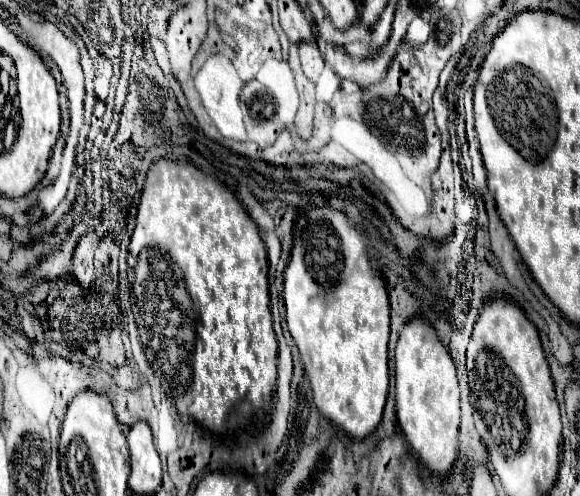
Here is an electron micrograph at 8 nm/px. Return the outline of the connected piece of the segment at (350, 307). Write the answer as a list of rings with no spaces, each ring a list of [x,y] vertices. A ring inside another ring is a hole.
[[[314,207],[302,211],[296,219],[292,257],[284,273],[286,323],[300,351],[304,375],[312,385],[314,403],[326,419],[352,439],[364,439],[376,431],[388,393],[390,305],[382,275],[368,265],[366,247],[366,237],[348,223],[344,213],[330,207]]]

